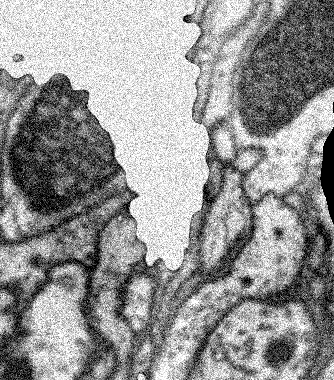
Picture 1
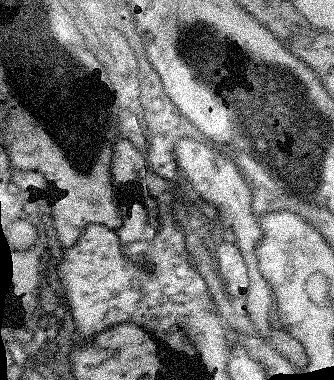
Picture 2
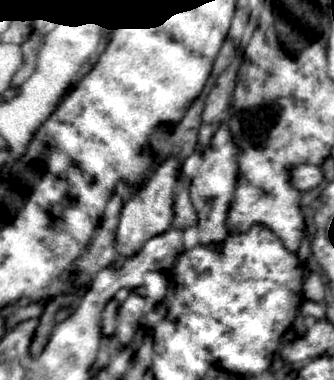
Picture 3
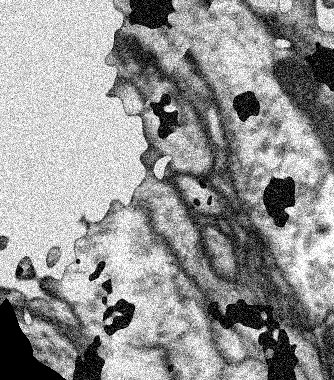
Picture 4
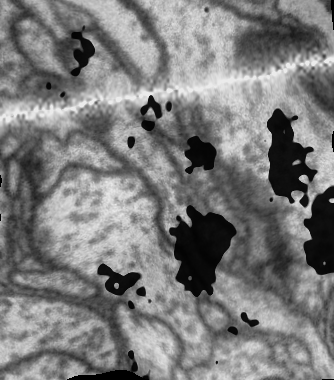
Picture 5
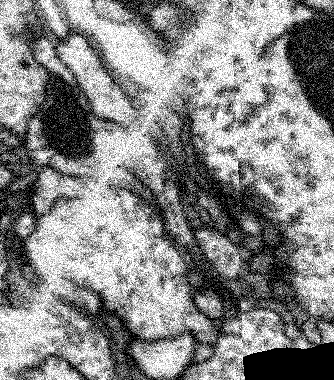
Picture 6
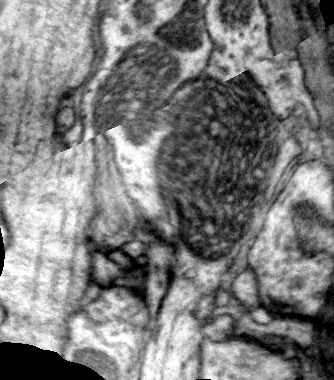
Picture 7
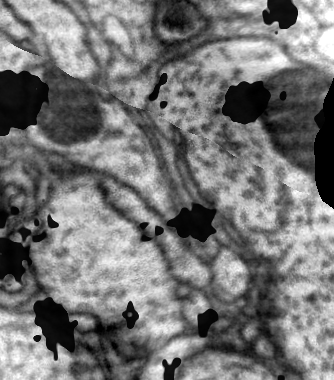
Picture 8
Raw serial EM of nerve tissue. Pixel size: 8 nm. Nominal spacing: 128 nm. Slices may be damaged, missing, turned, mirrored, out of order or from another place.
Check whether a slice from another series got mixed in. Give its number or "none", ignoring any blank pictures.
7

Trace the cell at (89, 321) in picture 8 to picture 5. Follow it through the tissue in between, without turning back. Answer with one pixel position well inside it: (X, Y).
(63, 282)

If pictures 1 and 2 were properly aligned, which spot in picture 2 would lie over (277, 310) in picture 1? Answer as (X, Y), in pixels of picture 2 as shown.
(86, 335)

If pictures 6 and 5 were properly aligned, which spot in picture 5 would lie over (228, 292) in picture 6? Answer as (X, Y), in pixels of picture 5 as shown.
(226, 284)

